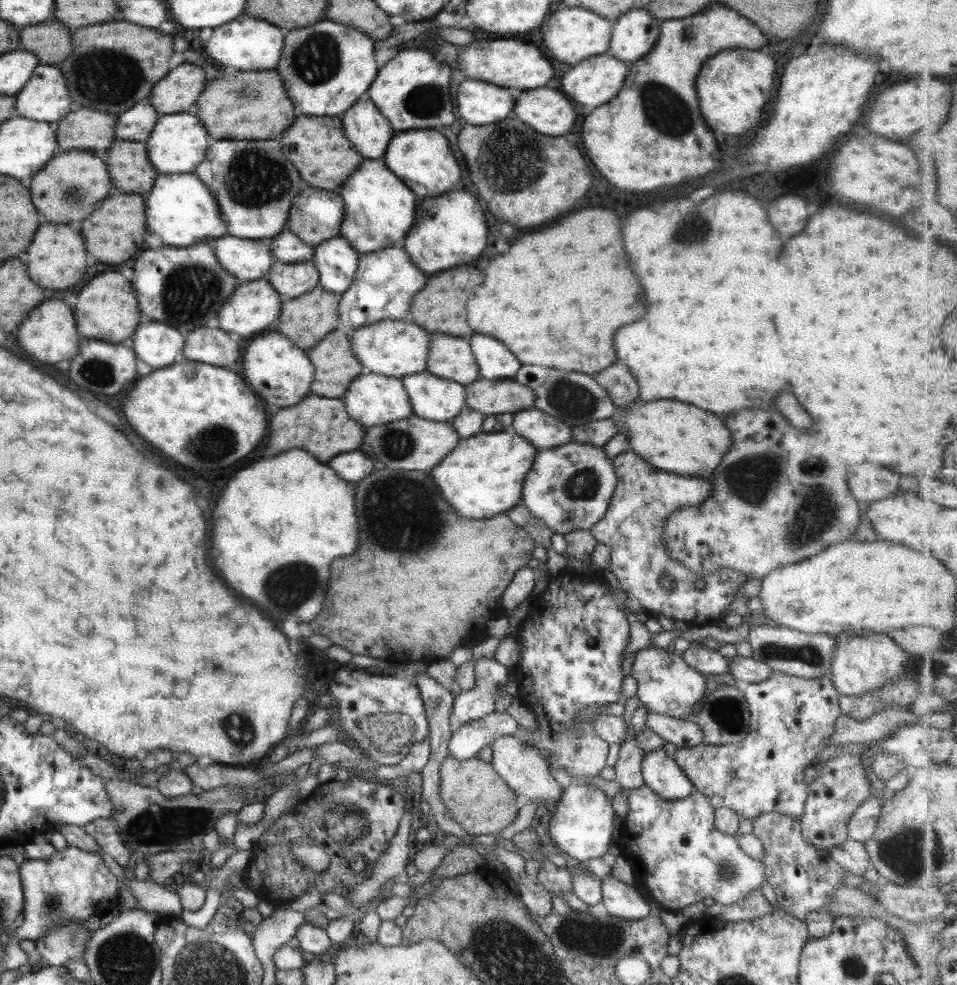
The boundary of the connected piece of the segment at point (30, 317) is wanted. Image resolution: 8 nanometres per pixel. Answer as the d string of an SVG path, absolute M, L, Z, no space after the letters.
M43 299L35 305L15 332L17 344L35 360L55 364L59 360L69 360L77 355L80 337L76 332L72 310L61 300Z

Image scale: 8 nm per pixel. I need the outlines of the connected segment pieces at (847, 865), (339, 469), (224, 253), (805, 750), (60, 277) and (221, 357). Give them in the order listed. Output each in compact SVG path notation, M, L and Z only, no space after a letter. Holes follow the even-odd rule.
M846 838L841 844L831 847L828 851L829 858L837 863L844 872L862 876L870 864L869 856L862 843Z
M355 450L333 456L327 465L341 480L357 482L373 470L373 458L367 458L361 450Z
M221 236L210 242L213 255L227 274L239 283L265 278L273 262L268 242Z
M775 671L761 682L747 684L742 693L750 713L750 728L742 742L734 745L697 745L677 749L674 762L693 785L694 790L705 796L711 808L728 808L739 817L739 820L747 818L752 821L759 815L769 812L800 818L809 793L809 784L805 784L803 780L803 770L815 761L817 754L824 748L823 745L831 739L835 731L835 722L842 714L837 689L831 684L829 674L807 680ZM705 768L709 776L723 774L725 777L731 768L734 777L707 778Z
M40 224L33 233L32 243L28 244L27 250L21 256L27 264L28 276L31 277L33 284L41 288L59 288L59 290L77 284L77 280L87 268L84 242L79 231L75 232L65 224Z
M197 328L184 336L180 358L203 364L229 366L239 358L239 346L233 342L235 336L215 328Z

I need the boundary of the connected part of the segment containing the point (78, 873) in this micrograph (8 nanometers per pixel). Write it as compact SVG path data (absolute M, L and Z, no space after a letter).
M67 846L64 850L56 851L51 857L44 860L26 859L18 867L22 886L22 915L21 925L11 931L12 938L37 940L56 924L68 924L70 920L87 920L89 916L100 916L112 907L118 895L118 881L109 870L99 854L83 852L77 848Z

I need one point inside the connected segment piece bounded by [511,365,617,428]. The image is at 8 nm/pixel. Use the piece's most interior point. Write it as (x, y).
(575, 399)

